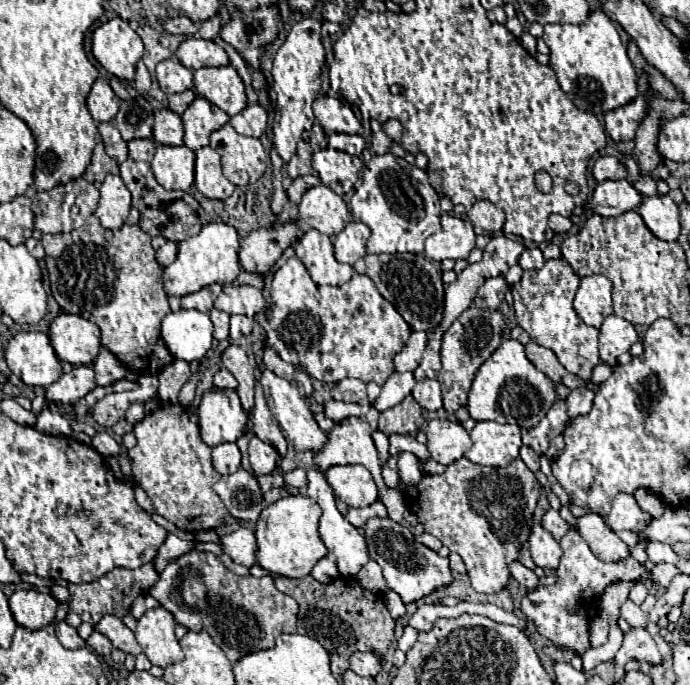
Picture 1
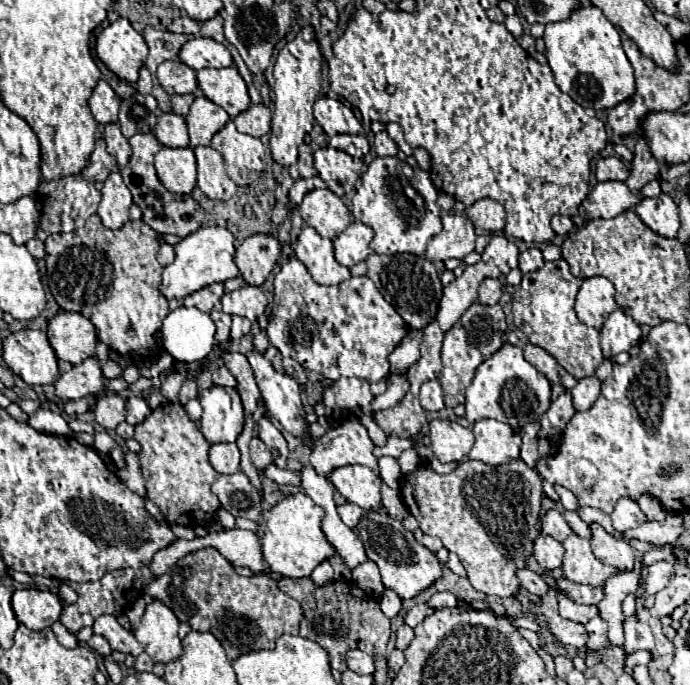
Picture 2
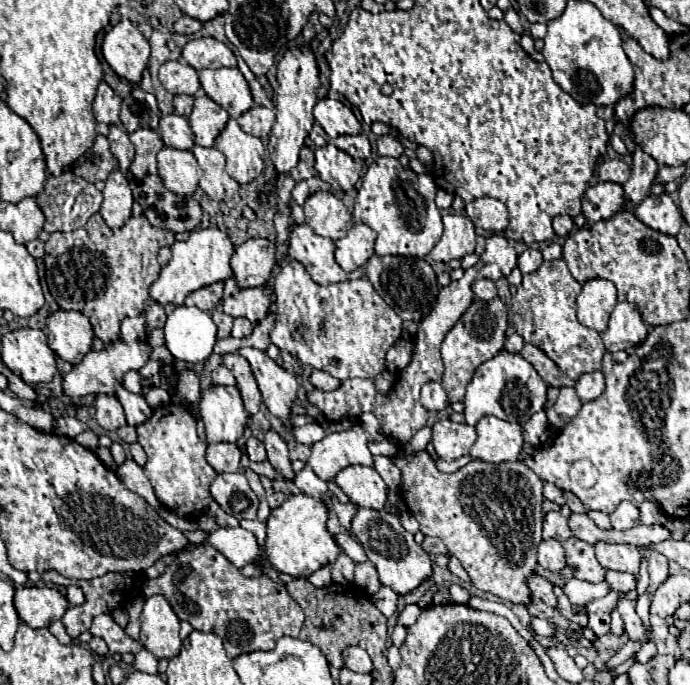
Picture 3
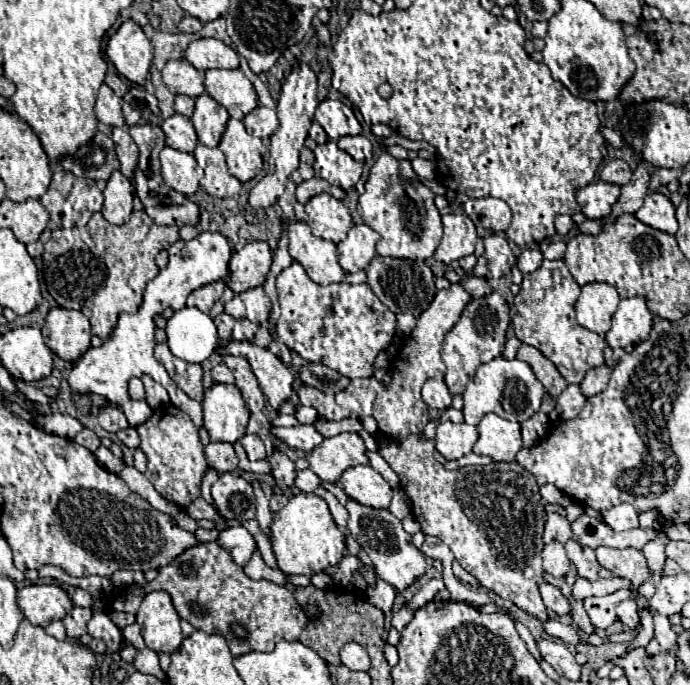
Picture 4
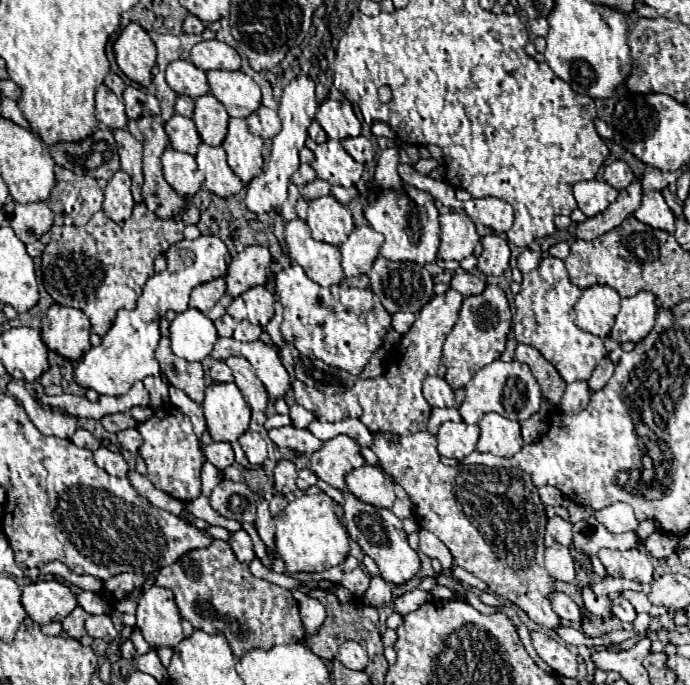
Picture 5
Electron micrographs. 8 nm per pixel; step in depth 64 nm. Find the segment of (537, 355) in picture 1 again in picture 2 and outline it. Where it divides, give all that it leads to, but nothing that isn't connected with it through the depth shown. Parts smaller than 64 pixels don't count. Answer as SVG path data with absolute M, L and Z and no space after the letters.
M526 344L524 346L524 358L538 370L542 372L552 384L564 384L568 390L576 386L576 380L540 346L536 344Z

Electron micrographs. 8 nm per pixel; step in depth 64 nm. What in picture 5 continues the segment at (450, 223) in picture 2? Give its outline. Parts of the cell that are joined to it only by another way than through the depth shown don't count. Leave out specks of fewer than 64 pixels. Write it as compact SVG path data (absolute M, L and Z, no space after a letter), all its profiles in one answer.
M448 212L440 216L440 248L438 258L440 260L462 260L474 252L476 242L480 236L476 234L474 222L460 212Z

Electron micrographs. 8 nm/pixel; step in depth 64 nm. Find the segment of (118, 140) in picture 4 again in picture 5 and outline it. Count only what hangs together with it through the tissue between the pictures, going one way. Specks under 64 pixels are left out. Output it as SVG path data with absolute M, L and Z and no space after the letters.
M126 128L114 130L114 138L116 138L116 144L118 144L122 170L128 172L128 176L132 178L134 202L140 204L142 202L140 186L144 182L144 178L142 178L142 144Z

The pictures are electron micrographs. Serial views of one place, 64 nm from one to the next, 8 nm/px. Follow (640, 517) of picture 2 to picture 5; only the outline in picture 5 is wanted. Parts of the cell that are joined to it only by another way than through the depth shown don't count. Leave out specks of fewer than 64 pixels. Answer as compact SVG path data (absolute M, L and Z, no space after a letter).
M618 502L618 504L612 504L608 508L596 510L594 516L598 522L602 522L614 534L622 534L622 532L630 532L630 530L638 528L638 520L636 520L630 504Z

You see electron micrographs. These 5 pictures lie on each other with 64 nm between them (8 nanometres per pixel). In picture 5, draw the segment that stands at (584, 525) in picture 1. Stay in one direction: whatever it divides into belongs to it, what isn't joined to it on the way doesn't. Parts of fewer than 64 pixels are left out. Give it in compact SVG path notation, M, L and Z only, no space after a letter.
M600 550L600 562L606 572L616 578L628 578L634 582L652 582L652 560L644 550Z

